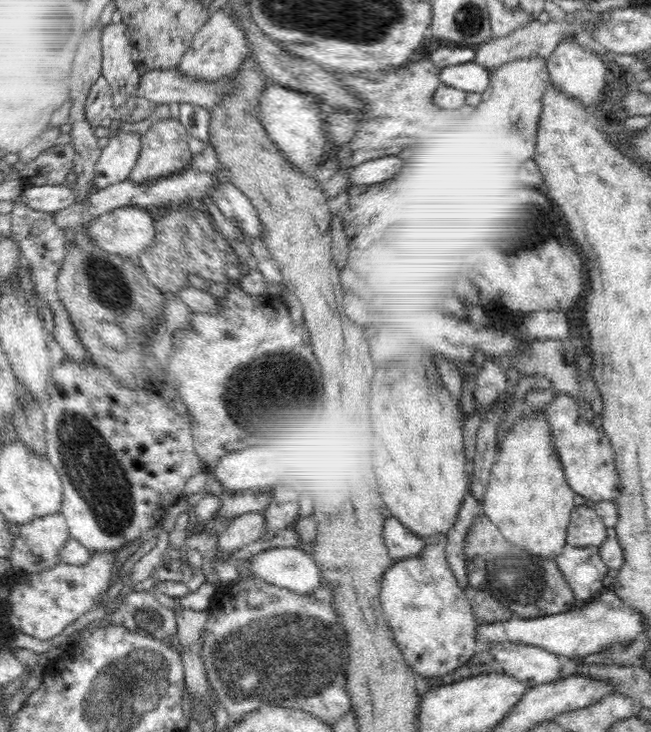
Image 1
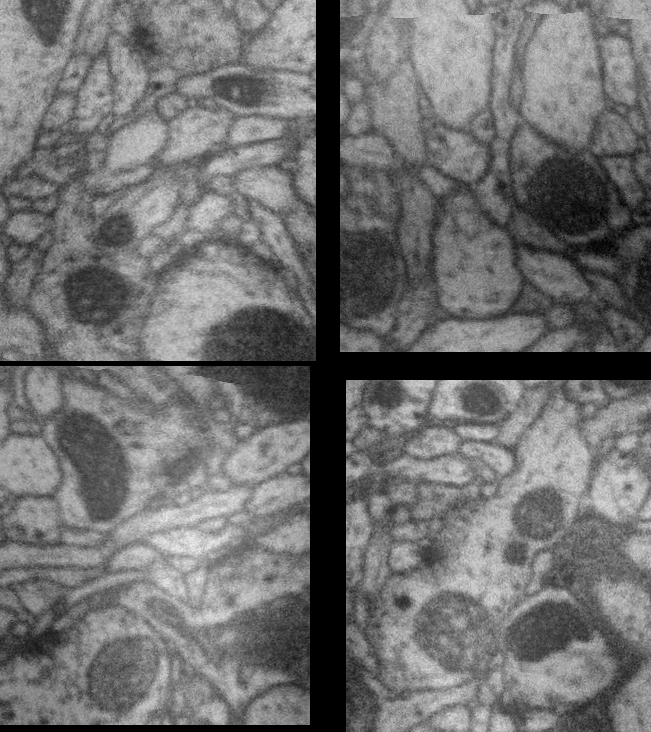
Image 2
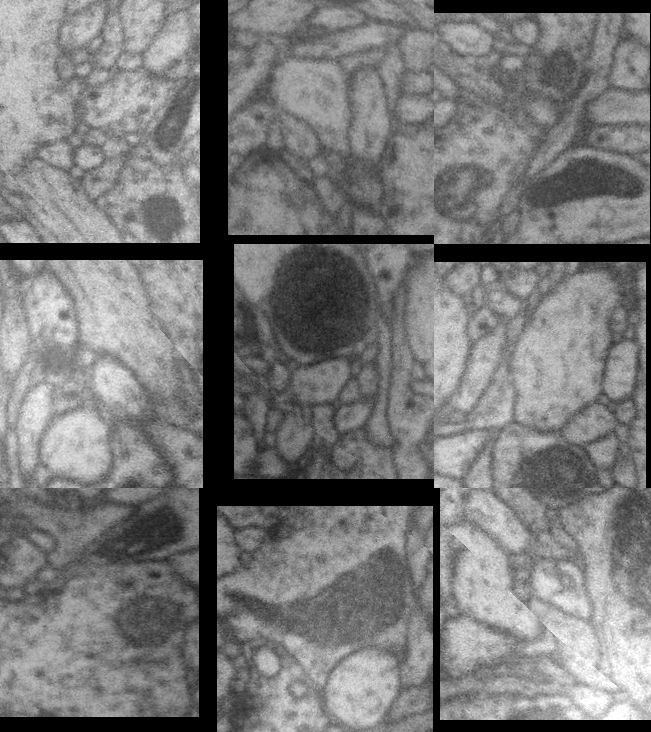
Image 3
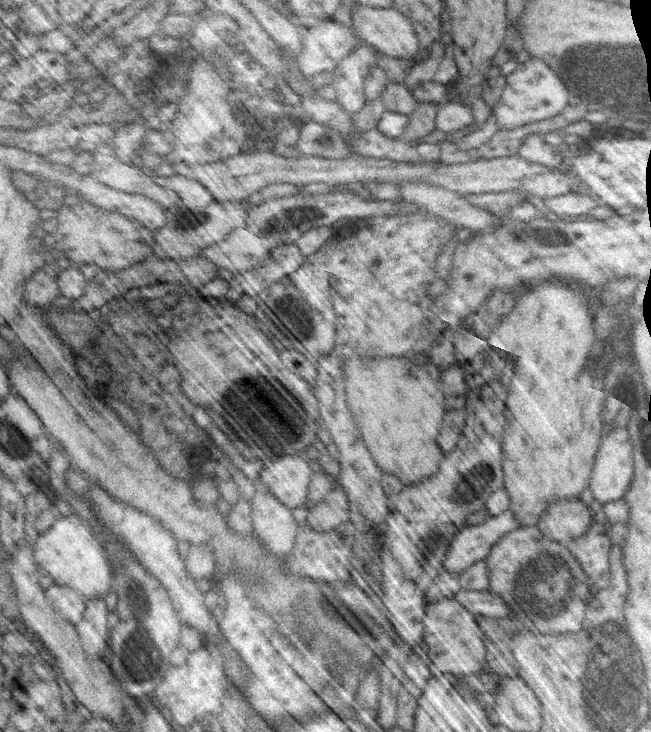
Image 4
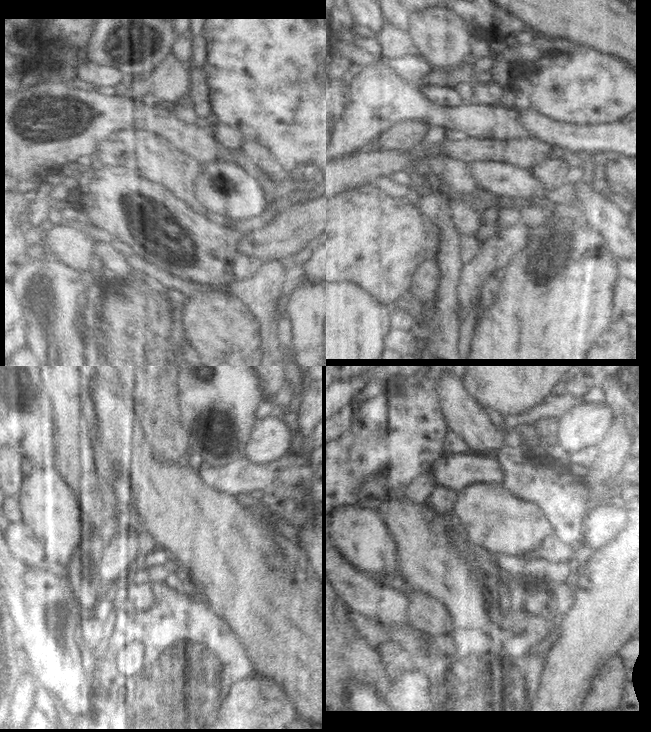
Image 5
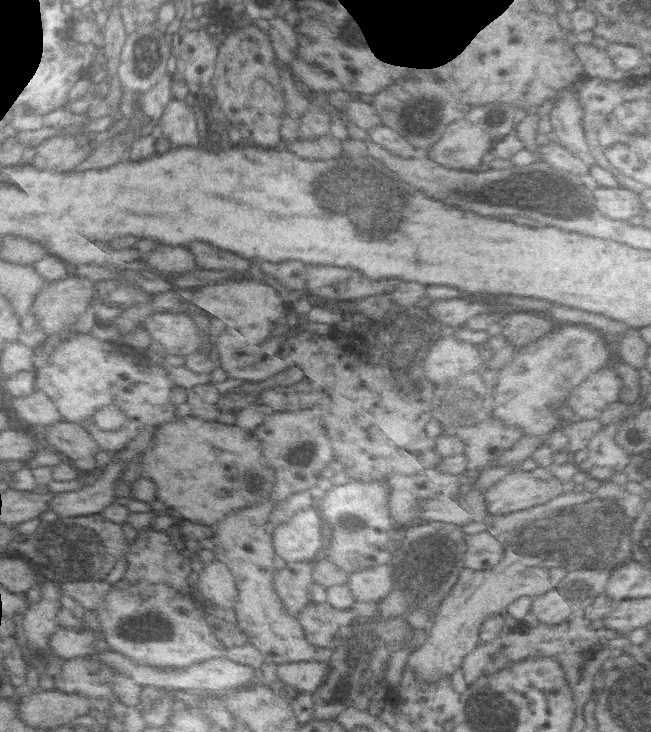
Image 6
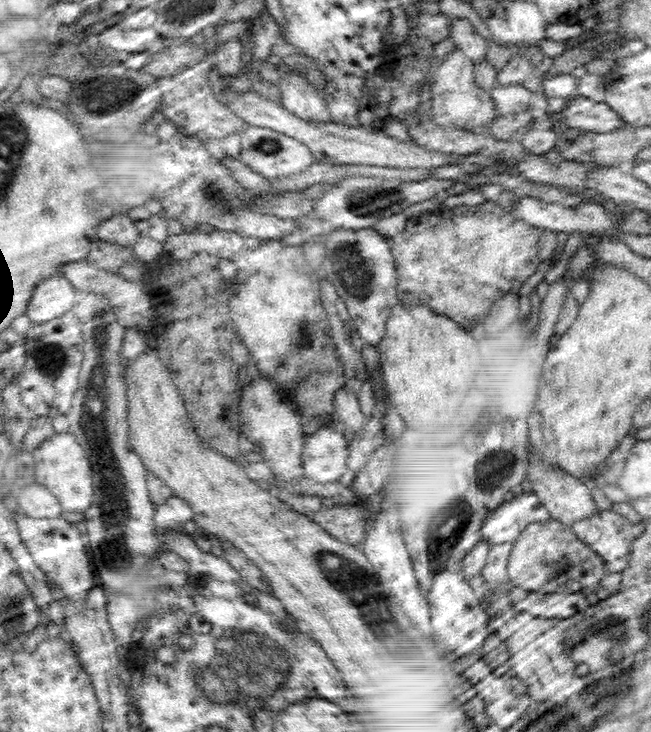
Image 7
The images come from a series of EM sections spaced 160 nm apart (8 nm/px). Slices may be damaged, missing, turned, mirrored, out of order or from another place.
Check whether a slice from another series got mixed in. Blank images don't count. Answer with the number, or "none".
6

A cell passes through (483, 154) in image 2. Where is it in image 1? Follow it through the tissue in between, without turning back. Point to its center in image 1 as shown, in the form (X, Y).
(402, 544)

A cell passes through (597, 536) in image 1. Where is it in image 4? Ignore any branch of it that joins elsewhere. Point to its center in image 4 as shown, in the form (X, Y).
(567, 519)

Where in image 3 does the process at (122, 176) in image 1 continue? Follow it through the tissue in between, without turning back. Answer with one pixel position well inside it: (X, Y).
(170, 46)

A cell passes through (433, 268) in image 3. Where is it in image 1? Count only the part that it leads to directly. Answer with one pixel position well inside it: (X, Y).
(418, 451)

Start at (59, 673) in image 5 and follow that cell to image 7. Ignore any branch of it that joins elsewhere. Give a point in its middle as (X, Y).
(59, 549)

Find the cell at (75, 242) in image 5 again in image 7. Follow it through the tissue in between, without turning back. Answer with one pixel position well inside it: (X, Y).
(119, 230)

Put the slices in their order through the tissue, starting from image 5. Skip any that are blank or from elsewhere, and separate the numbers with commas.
5, 7, 4, 3, 2, 1

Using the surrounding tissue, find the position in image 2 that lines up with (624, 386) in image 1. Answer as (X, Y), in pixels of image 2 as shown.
(618, 5)

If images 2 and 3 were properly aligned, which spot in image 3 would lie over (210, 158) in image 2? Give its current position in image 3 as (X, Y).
(264, 57)

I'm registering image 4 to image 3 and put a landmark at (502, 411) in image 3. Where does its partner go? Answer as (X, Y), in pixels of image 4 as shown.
(492, 521)

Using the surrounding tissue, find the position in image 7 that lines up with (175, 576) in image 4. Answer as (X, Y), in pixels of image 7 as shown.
(166, 509)

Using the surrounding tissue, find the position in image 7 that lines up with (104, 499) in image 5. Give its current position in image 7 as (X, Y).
(137, 478)

